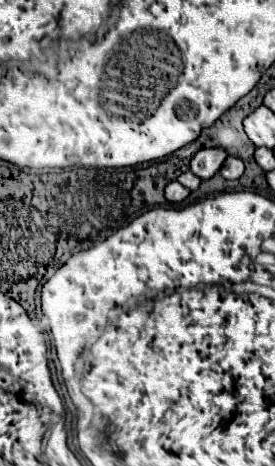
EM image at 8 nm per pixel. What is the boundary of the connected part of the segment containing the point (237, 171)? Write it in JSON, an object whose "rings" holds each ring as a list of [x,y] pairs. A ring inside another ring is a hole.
{"rings":[[[228,156],[226,162],[222,164],[220,168],[220,174],[226,178],[226,180],[234,180],[234,178],[240,178],[244,174],[244,162],[240,158],[234,158],[234,156]]]}

